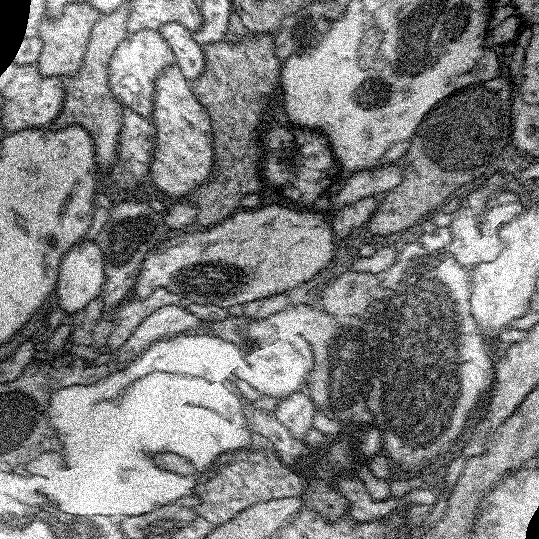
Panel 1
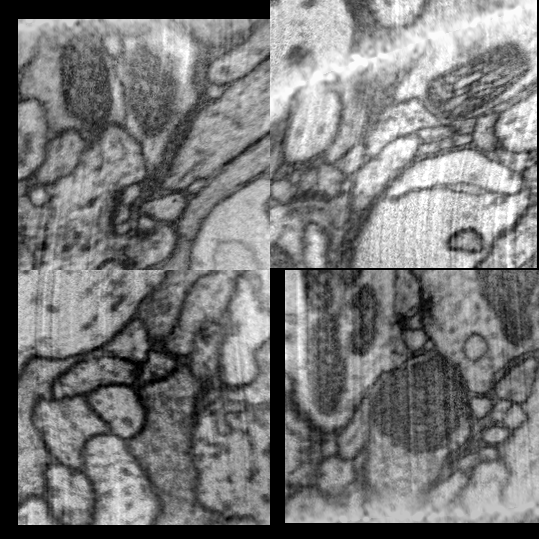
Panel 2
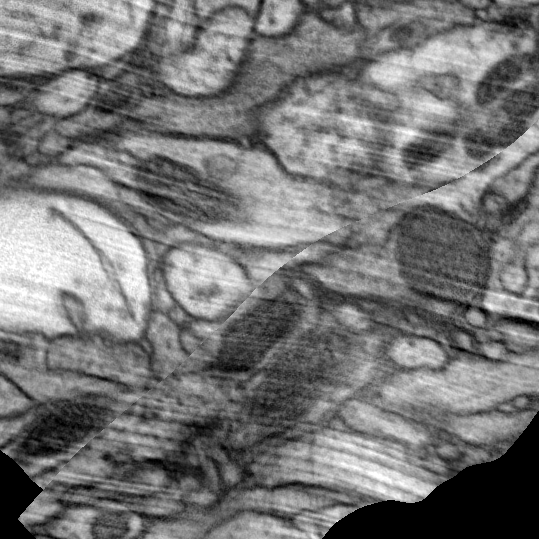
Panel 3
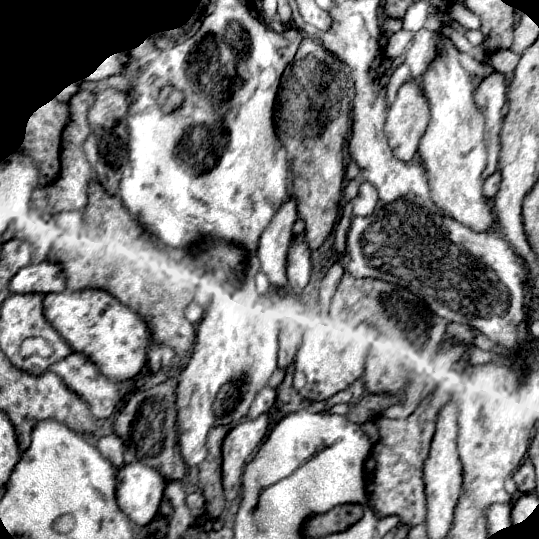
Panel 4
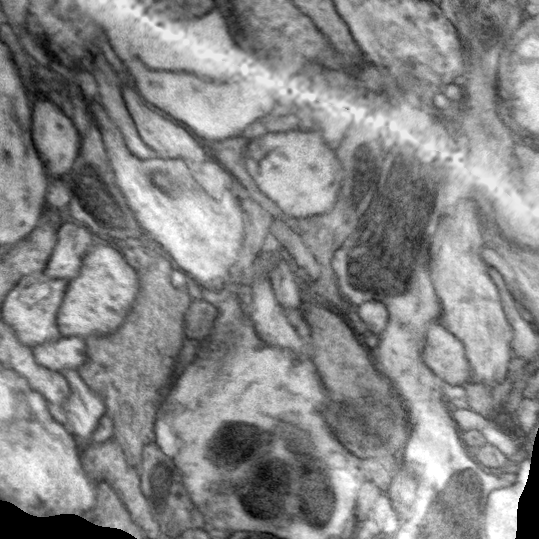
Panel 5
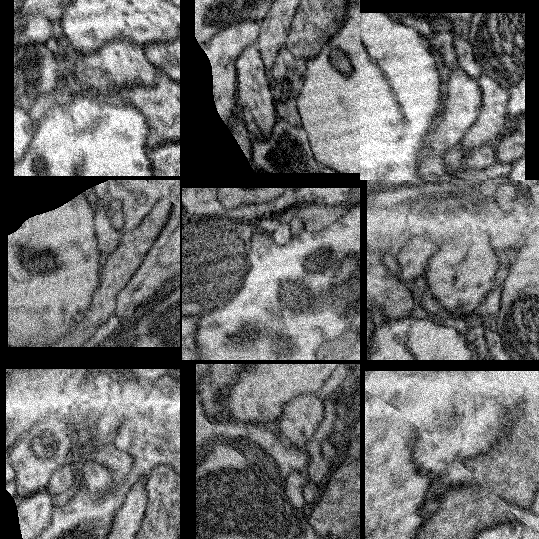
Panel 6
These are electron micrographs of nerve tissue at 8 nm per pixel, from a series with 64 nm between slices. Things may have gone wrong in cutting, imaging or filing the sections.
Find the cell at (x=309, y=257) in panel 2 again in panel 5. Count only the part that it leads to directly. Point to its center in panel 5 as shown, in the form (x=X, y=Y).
(x=214, y=78)

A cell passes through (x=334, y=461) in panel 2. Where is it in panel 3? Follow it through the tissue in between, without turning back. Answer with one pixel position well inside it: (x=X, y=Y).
(x=358, y=204)

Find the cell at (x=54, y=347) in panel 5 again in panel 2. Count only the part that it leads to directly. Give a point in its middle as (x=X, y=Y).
(x=120, y=407)

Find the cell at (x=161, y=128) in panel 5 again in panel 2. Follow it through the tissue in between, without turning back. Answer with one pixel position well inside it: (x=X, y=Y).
(x=372, y=176)

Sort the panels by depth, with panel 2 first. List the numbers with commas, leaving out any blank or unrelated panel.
2, 3, 6, 1, 4, 5

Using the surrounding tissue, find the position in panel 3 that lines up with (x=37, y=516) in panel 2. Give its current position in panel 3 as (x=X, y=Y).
(x=143, y=5)

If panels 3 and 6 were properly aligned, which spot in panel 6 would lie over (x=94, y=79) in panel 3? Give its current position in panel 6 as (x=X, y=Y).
(x=26, y=120)

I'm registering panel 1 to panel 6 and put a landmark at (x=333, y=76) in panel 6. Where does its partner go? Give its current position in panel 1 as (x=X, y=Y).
(x=167, y=471)

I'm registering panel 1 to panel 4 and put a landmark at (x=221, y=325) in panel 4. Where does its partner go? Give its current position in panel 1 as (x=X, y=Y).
(x=252, y=229)

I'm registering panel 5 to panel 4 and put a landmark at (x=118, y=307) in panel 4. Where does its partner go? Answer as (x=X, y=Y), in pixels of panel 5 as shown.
(x=120, y=306)

